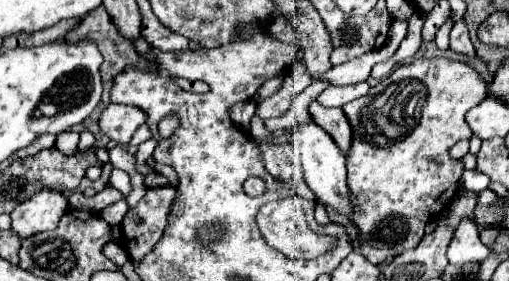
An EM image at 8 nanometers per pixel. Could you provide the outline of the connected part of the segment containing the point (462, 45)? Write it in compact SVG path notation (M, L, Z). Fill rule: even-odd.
M464 18L458 20L450 32L450 48L456 52L462 52L462 54L474 54L474 46L470 42L468 26L466 26Z

